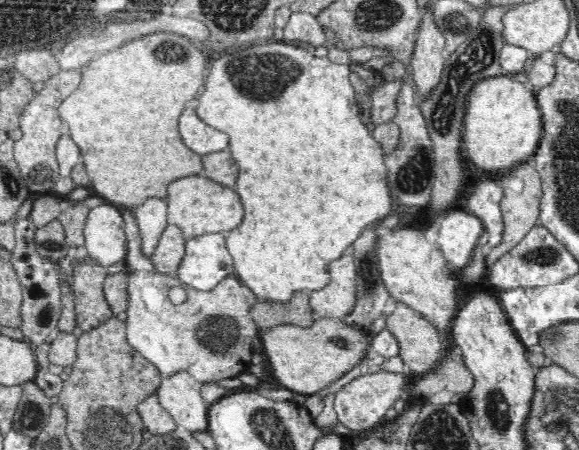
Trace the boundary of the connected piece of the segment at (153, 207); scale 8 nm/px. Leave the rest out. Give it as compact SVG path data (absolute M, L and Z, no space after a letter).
M151 196L134 207L133 212L142 237L143 254L153 261L154 258L151 258L151 254L155 244L159 242L163 227L167 225L167 201L157 196Z

